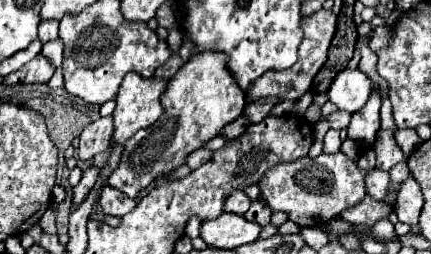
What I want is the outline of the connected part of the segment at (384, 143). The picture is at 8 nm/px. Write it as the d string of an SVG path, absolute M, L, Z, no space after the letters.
M379 130L377 142L375 142L373 148L375 148L375 154L377 154L377 168L379 170L389 172L395 164L405 160L401 148L393 140L393 132L391 130Z

